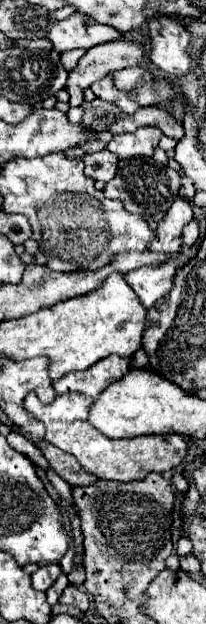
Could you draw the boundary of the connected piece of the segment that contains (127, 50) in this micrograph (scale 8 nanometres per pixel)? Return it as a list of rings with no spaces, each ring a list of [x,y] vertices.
[[[116,40],[108,44],[94,46],[78,62],[76,70],[68,74],[66,92],[70,96],[70,106],[80,106],[84,102],[84,90],[90,88],[100,78],[108,76],[110,70],[120,70],[124,66],[142,66],[144,64],[144,44],[134,40]]]

